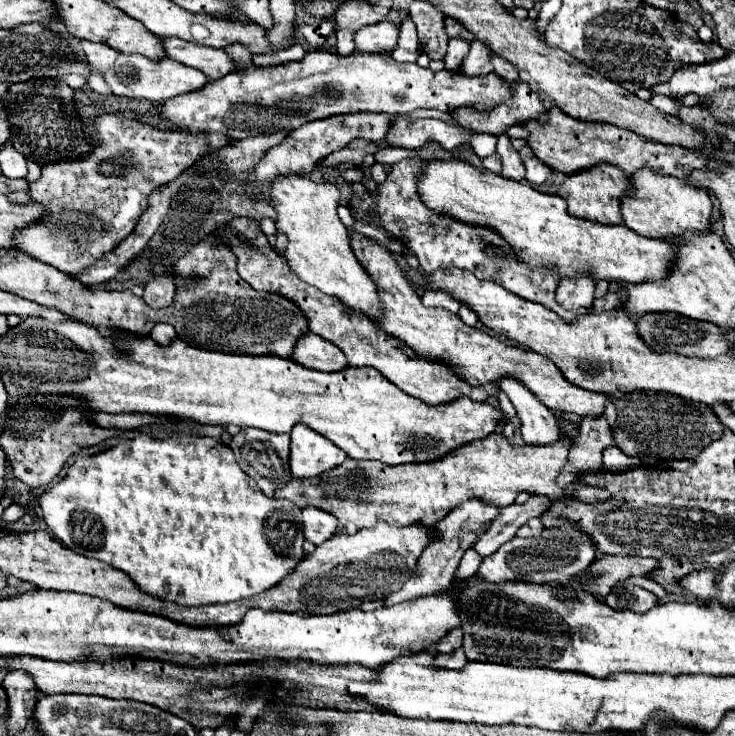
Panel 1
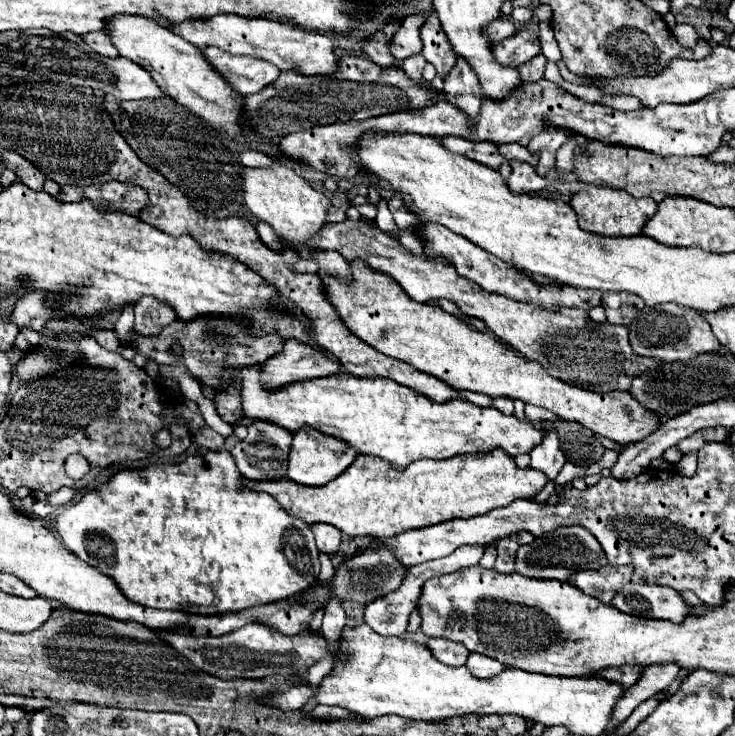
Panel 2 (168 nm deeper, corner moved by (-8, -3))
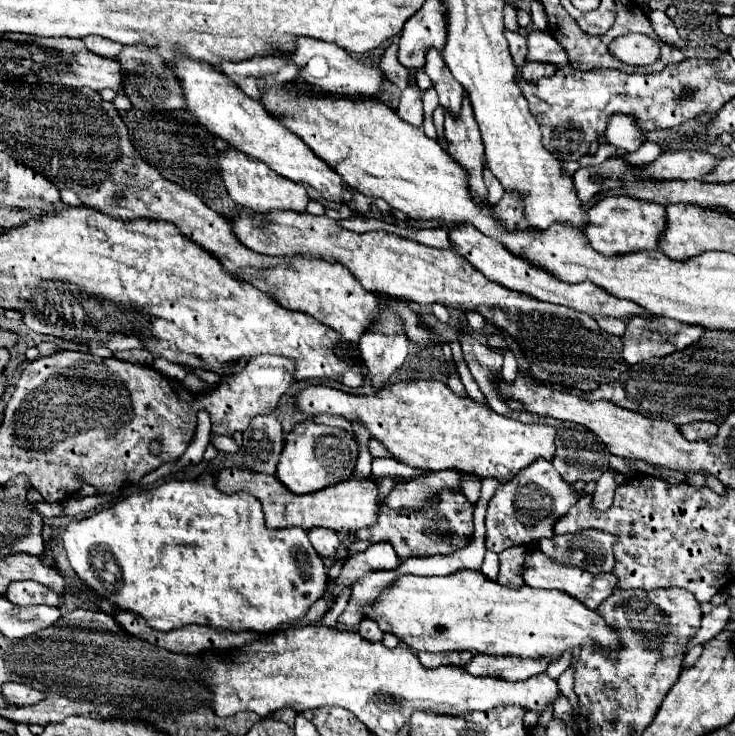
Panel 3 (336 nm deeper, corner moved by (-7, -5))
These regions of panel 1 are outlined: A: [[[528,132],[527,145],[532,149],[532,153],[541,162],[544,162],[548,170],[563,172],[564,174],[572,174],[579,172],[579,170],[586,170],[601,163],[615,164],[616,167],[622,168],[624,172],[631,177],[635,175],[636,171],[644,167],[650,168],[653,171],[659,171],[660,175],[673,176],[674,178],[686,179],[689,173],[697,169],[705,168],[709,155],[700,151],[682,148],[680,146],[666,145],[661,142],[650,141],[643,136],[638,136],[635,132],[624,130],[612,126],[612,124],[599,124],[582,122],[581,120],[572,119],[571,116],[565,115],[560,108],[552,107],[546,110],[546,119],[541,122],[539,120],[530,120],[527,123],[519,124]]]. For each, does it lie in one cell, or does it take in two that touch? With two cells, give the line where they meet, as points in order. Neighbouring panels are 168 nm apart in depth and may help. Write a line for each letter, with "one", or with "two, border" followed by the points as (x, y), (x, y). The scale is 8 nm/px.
A: one

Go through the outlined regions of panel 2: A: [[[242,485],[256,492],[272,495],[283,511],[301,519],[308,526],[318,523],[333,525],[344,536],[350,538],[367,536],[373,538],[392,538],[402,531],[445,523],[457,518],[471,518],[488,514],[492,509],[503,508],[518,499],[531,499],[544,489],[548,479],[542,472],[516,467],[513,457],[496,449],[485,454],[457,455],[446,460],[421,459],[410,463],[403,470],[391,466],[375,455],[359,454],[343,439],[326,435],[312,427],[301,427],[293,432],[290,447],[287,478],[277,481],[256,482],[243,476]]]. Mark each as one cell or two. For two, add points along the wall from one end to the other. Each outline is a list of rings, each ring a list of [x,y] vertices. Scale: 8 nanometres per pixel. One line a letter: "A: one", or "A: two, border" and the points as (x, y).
A: two, border (358, 453), (342, 473), (321, 486), (308, 486), (287, 478)

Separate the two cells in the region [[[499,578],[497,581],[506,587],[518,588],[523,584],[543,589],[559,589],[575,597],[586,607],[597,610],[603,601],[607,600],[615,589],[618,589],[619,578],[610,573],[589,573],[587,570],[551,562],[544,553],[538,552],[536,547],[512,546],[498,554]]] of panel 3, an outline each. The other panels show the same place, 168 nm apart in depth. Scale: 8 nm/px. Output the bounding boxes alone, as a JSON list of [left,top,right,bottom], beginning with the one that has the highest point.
[[497,546,528,588],[522,547,619,610]]

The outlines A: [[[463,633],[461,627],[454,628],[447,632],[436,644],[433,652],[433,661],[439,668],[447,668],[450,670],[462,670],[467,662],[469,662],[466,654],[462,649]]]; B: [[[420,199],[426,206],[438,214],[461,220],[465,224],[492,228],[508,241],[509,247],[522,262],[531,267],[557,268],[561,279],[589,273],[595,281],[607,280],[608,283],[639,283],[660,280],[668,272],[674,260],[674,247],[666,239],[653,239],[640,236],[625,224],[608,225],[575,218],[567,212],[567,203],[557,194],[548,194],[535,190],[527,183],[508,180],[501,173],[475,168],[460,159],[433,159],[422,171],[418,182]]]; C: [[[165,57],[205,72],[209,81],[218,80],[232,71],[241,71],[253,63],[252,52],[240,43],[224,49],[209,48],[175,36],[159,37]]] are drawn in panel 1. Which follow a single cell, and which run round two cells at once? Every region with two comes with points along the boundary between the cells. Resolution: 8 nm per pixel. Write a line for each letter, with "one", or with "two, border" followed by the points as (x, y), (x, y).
A: two, border (461, 647), (454, 651), (434, 652)
B: one
C: two, border (224, 49), (234, 62), (235, 70)

